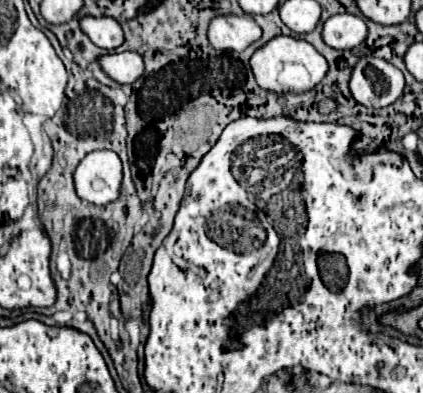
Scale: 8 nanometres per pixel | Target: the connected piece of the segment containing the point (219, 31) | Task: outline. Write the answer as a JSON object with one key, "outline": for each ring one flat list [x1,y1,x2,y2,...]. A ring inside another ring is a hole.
{"outline":[[217,16,209,24,209,42,215,50,243,52,261,38,261,28,251,16]]}

